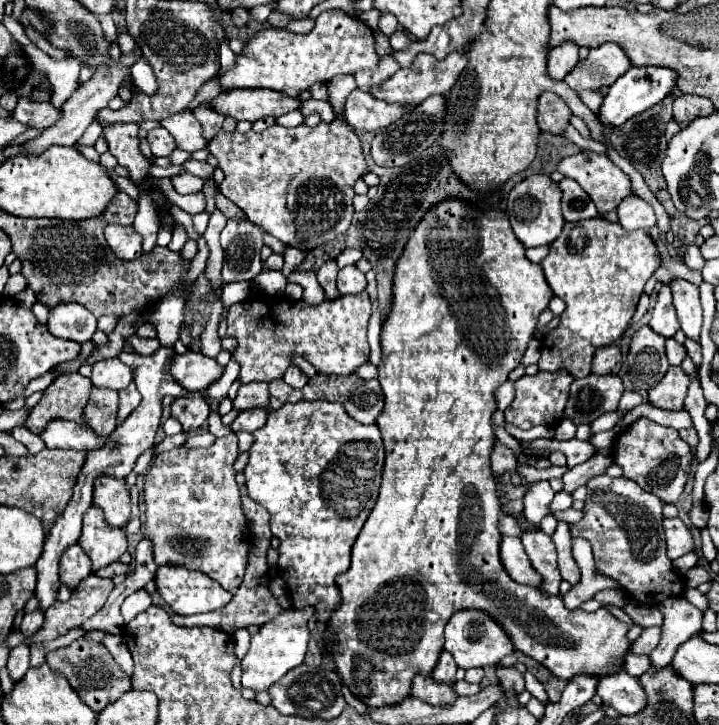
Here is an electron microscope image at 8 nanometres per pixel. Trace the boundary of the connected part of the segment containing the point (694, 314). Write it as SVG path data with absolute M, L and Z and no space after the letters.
M672 281L670 289L674 295L674 309L680 319L680 329L688 339L700 341L702 307L700 307L698 287L686 281Z

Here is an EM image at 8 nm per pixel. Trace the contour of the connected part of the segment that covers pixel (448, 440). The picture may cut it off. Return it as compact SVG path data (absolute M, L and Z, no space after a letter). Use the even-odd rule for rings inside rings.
M448 199L446 203L440 203L430 213L426 213L424 221L420 221L418 229L414 229L406 249L402 251L402 259L398 259L396 275L394 275L394 305L392 305L390 317L382 325L382 363L378 367L378 371L380 371L378 381L380 381L384 397L386 397L384 411L376 419L376 425L380 427L380 433L384 437L384 447L386 447L386 465L384 465L384 473L382 473L380 497L352 547L350 569L336 577L336 585L338 585L342 601L328 621L328 631L330 631L328 637L334 641L334 645L328 647L328 653L330 653L328 657L334 663L336 673L342 677L346 687L352 691L352 695L356 699L360 699L368 709L396 705L396 701L404 701L406 697L412 695L414 675L432 675L438 661L436 661L436 653L420 653L422 631L426 631L428 637L434 637L438 619L442 619L442 623L446 623L452 617L452 613L462 611L462 609L480 609L480 611L488 613L498 625L502 625L502 629L508 633L512 645L518 651L522 651L524 655L546 665L560 679L570 679L578 673L610 675L622 667L622 659L628 655L630 641L626 639L626 631L630 627L626 627L622 621L618 621L614 615L610 615L604 607L594 613L586 613L582 609L566 609L560 595L540 593L534 587L516 583L506 573L506 569L500 561L502 535L498 531L498 521L502 515L502 509L500 509L502 503L498 499L496 481L494 481L492 469L490 469L490 453L496 443L494 429L490 425L490 417L496 411L494 391L508 379L510 371L516 369L516 365L520 363L520 359L528 347L528 341L532 339L532 335L536 331L540 313L548 309L548 303L554 297L550 285L544 279L542 267L528 261L524 251L526 251L524 245L514 237L514 231L510 229L506 213L502 213L498 209L480 211L478 207L474 207L466 201Z

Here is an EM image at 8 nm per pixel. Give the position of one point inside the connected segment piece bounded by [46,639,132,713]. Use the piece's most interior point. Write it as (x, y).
(91, 671)

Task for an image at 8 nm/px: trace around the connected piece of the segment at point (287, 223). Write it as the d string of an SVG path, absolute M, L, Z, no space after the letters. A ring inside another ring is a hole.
M338 119L316 127L308 127L304 123L294 129L274 125L262 133L218 131L218 135L210 141L208 151L218 159L218 167L224 171L224 181L218 185L220 193L236 203L254 225L262 227L266 233L290 247L320 247L328 243L330 237L334 239L344 233L354 215L354 183L368 171L360 139L354 129Z

